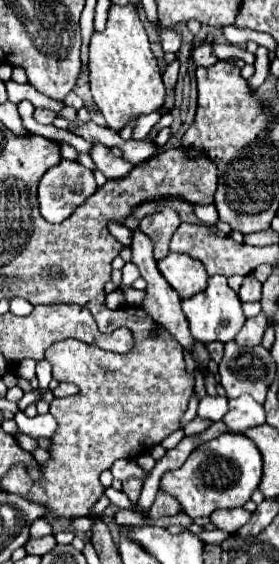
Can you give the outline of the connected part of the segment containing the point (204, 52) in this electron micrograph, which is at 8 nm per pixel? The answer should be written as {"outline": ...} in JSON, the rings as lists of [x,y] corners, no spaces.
{"outline":[[[204,43],[204,45],[196,47],[194,53],[192,53],[192,59],[194,59],[194,63],[198,67],[210,67],[210,65],[214,65],[218,61],[218,57],[214,53],[214,43]]]}

